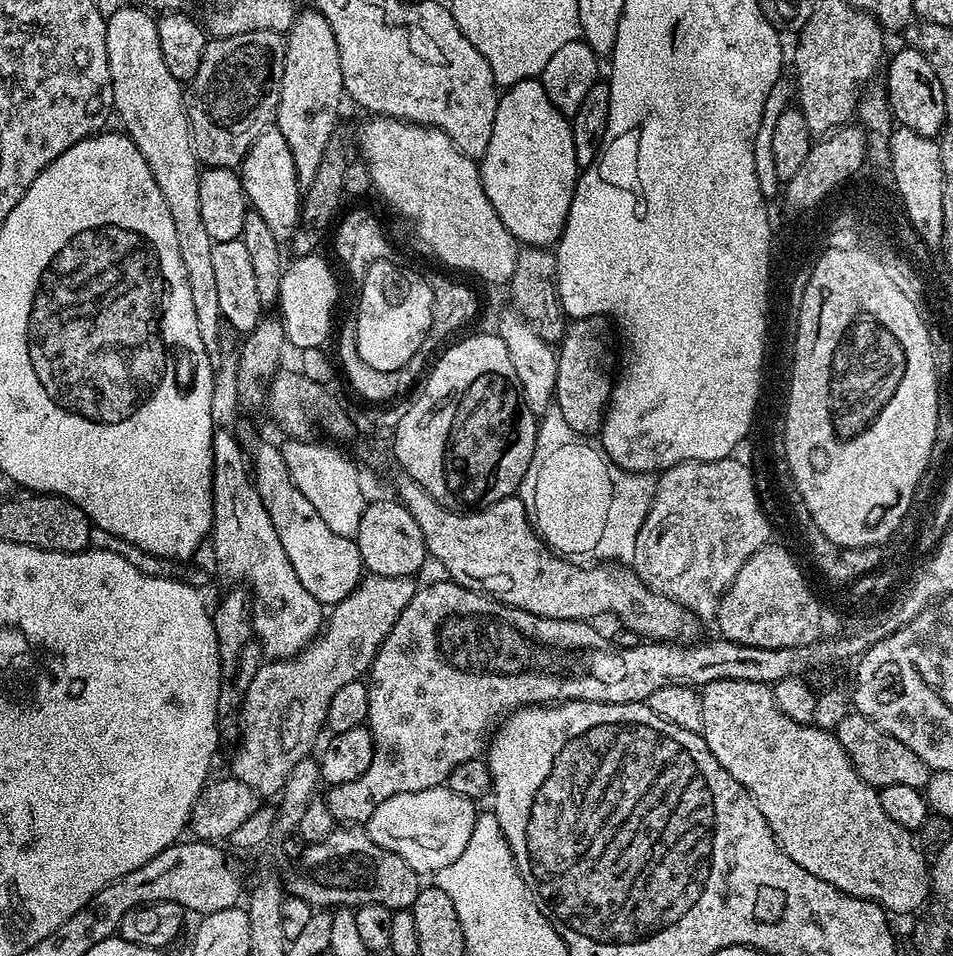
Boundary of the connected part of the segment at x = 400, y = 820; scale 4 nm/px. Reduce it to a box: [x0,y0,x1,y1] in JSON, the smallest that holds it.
[366,786,478,874]

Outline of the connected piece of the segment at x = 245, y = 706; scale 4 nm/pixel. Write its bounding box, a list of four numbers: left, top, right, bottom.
[230,575,417,798]

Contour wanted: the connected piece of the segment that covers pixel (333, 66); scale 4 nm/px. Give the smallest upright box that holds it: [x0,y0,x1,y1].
[274,11,344,190]

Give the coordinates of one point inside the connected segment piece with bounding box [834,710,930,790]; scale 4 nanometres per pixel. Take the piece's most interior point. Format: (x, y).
(881, 760)

